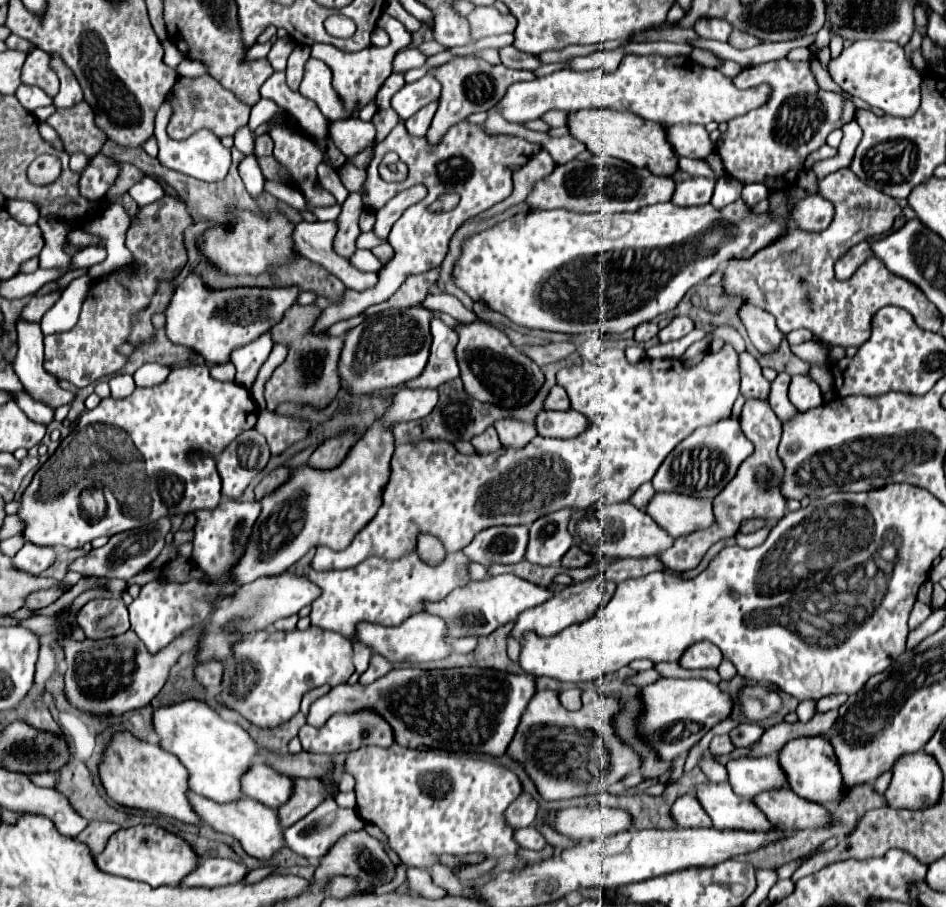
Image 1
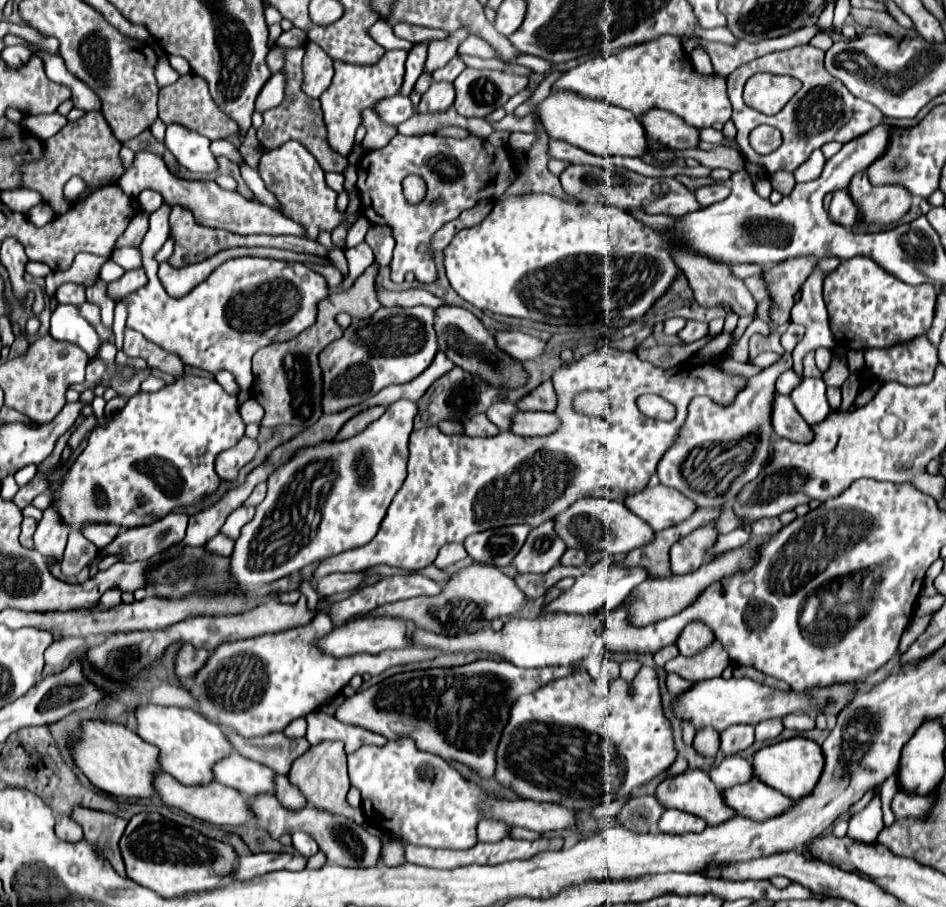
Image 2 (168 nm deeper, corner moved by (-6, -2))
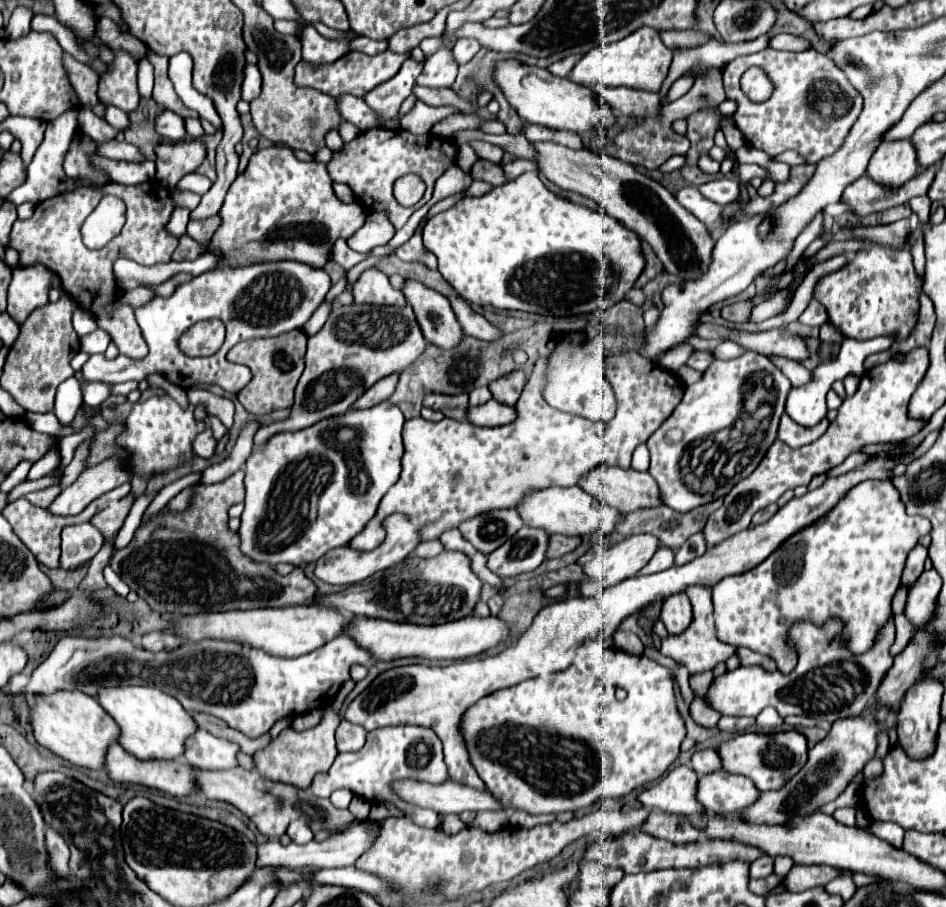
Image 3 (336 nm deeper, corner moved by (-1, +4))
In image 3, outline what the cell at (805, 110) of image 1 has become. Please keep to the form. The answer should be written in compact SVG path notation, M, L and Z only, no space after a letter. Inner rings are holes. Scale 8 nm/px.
M766 48L756 54L738 56L724 68L726 98L738 104L734 112L734 124L744 138L768 156L778 156L786 150L796 150L806 162L818 162L824 156L832 156L840 142L848 136L854 124L854 108L862 108L862 98L846 80L846 74L822 52L780 52ZM750 66L762 66L774 82L774 94L764 104L752 104L740 90L740 76ZM836 104L846 104L842 110Z

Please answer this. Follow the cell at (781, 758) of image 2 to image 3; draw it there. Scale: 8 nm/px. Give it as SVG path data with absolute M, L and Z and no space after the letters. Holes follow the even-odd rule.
M778 732L778 734L740 734L718 748L722 756L722 764L726 772L742 774L750 778L758 790L780 790L792 774L798 774L804 768L804 762L808 760L808 740L800 732Z

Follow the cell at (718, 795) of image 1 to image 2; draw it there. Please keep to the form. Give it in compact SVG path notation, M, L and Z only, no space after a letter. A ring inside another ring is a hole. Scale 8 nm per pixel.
M687 770L675 778L667 778L655 792L665 810L683 810L703 818L709 826L733 818L733 812L721 804L721 790L703 770Z

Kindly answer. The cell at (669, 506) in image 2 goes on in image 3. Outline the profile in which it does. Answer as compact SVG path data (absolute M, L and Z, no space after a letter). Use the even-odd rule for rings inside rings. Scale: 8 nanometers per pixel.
M594 468L584 482L580 482L580 488L588 494L592 494L594 498L598 498L600 502L614 506L622 512L636 512L636 510L644 510L644 508L656 508L664 502L660 502L660 488L656 486L656 480L648 474L648 472L636 472L636 470L622 470L622 468Z

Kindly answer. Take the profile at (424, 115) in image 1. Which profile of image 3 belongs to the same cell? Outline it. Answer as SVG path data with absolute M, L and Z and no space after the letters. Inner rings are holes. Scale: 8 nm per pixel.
M438 50L426 60L424 72L418 76L416 84L428 88L450 88L456 80L456 74L458 74L458 64L454 62L452 52Z

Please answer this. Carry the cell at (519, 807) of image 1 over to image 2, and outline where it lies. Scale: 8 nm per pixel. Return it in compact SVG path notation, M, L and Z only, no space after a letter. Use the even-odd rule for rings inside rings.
M481 820L477 824L477 840L481 842L497 842L509 834L509 826L499 820Z

